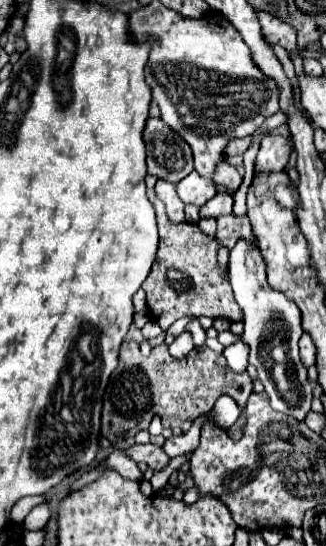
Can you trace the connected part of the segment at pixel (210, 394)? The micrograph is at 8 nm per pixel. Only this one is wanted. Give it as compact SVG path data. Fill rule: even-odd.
M124 341L122 349L120 349L120 365L116 367L116 371L110 377L110 385L106 389L104 395L104 409L102 409L102 437L106 437L108 441L116 441L118 437L126 437L130 433L134 433L136 429L148 429L150 421L154 415L158 415L164 423L164 427L180 427L184 421L194 421L200 415L208 413L212 409L212 405L216 403L216 399L220 395L230 395L238 405L242 415L238 417L238 421L230 427L230 437L234 441L238 441L242 437L242 427L246 423L246 415L244 415L244 407L246 407L249 396L253 393L253 383L250 375L246 371L244 373L234 373L226 359L220 353L214 353L208 347L196 347L192 349L186 357L182 359L174 359L168 353L168 347L156 345L148 357L140 355L138 343L136 341Z

